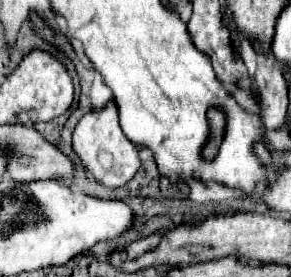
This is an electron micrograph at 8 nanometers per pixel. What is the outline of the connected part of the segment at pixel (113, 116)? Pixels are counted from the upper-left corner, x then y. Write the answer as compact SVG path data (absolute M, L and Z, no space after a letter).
M113 101L101 111L87 113L73 131L73 151L87 173L95 177L97 183L105 187L123 187L139 169L137 147L123 135L117 119L117 107Z

